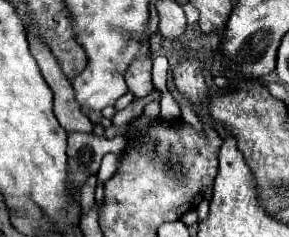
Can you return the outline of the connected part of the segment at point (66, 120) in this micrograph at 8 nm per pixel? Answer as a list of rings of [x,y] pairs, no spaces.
[[[28,28],[28,46],[30,54],[34,56],[36,64],[40,66],[40,72],[44,80],[48,82],[50,90],[54,92],[54,114],[60,122],[60,126],[66,132],[92,132],[92,122],[82,114],[76,98],[72,84],[68,78],[62,74],[58,62],[54,62],[54,54],[50,54],[48,46],[42,46],[42,40],[34,32],[34,28]]]

